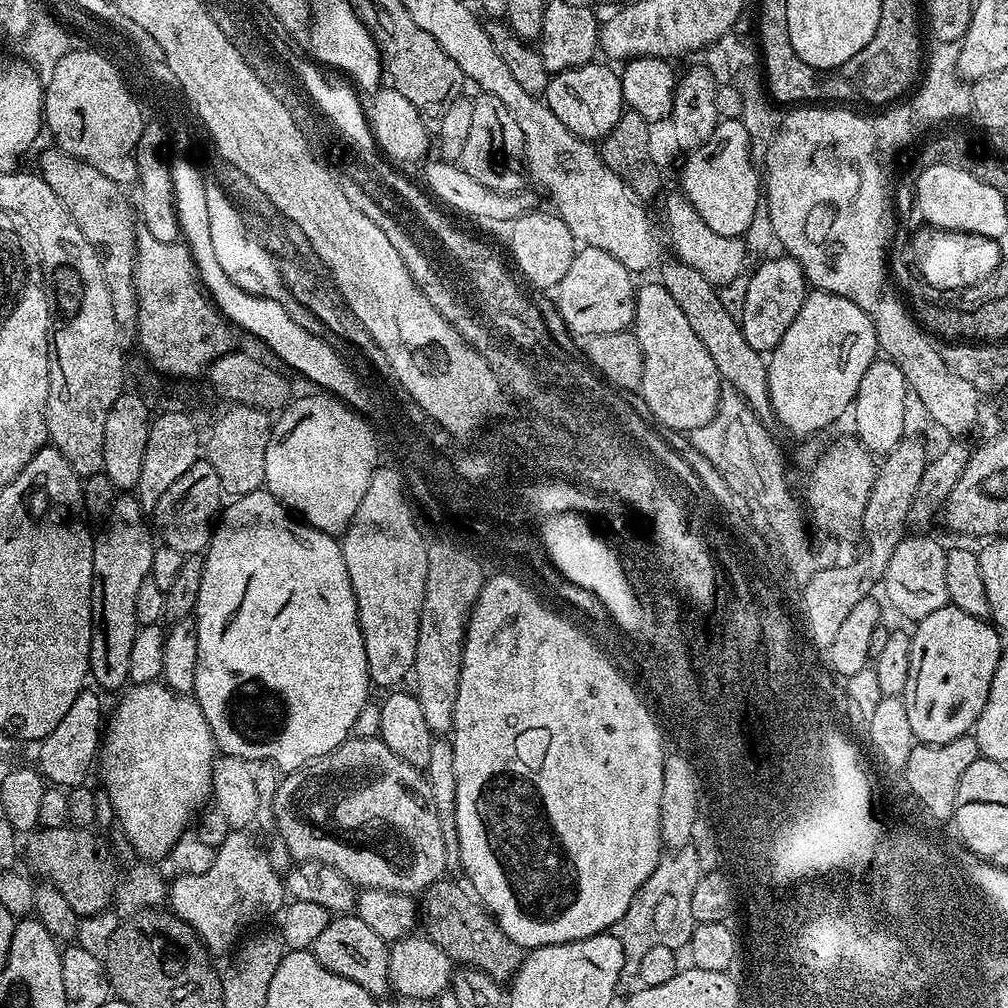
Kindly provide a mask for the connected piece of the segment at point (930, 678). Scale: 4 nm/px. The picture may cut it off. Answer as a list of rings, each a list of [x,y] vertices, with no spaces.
[[[951,606],[934,610],[934,614],[919,621],[915,628],[916,632],[911,633],[910,680],[902,697],[906,706],[906,718],[910,718],[910,730],[921,744],[954,742],[954,738],[967,736],[975,729],[986,706],[990,684],[994,682],[994,670],[998,670],[1000,661],[1001,633],[987,619],[971,616]]]

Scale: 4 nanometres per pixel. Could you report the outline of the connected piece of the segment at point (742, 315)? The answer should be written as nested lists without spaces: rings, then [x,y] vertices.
[[[773,255],[760,263],[764,264],[757,266],[756,273],[744,288],[744,301],[740,304],[740,312],[738,308],[738,319],[746,342],[750,342],[750,346],[761,354],[771,354],[778,342],[782,342],[786,330],[790,330],[790,322],[798,318],[798,310],[802,310],[810,285],[802,266],[790,255]]]

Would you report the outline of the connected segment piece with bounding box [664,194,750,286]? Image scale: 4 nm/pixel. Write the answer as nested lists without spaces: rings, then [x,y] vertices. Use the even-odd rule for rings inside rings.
[[[675,195],[664,204],[664,220],[668,223],[668,240],[676,251],[673,252],[675,259],[686,262],[686,266],[694,266],[694,270],[698,270],[698,274],[711,284],[723,286],[734,283],[744,268],[744,259],[750,256],[748,244],[739,236],[723,236],[710,230],[694,206],[690,206],[683,195]]]

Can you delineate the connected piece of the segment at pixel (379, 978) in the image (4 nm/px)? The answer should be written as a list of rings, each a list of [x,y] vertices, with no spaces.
[[[336,914],[329,919],[326,930],[314,938],[311,951],[326,970],[346,978],[350,982],[358,982],[362,990],[370,995],[383,998],[390,992],[390,962],[388,961],[389,941],[374,933],[366,922],[357,914]]]

